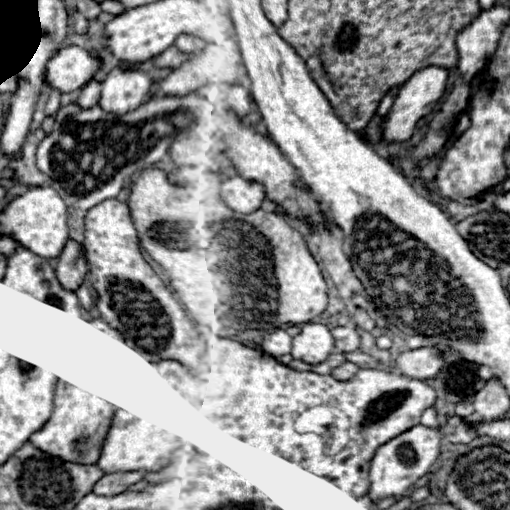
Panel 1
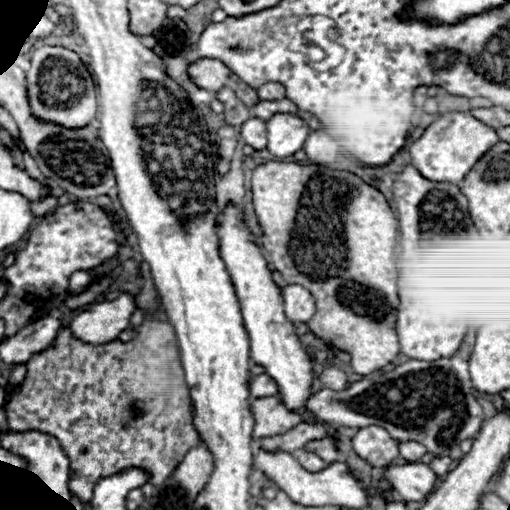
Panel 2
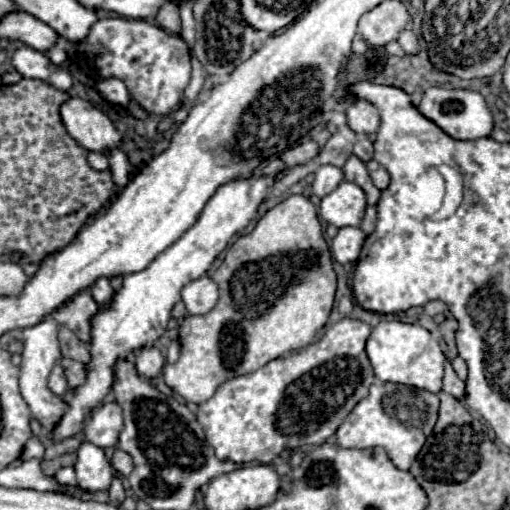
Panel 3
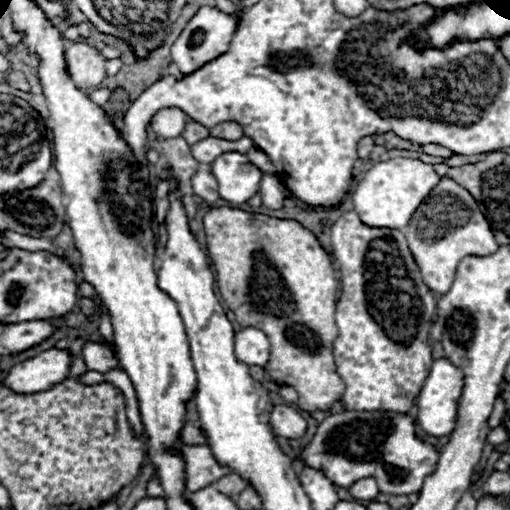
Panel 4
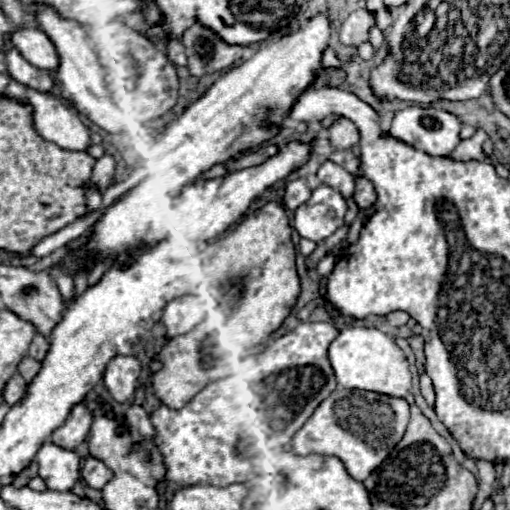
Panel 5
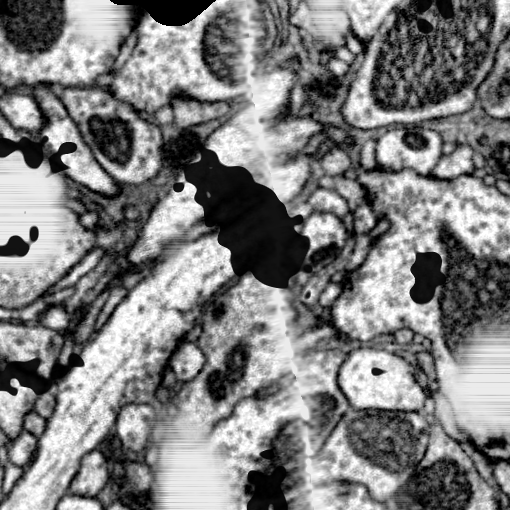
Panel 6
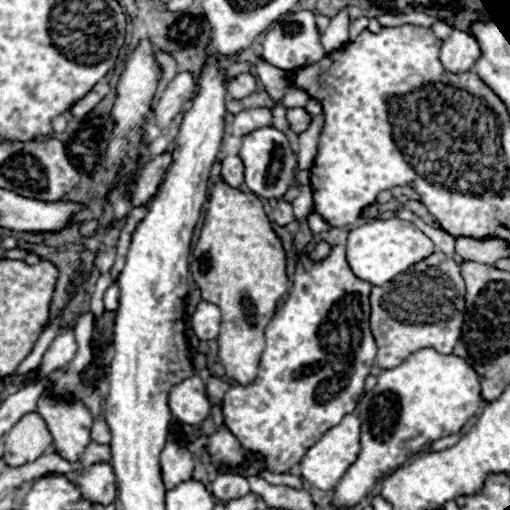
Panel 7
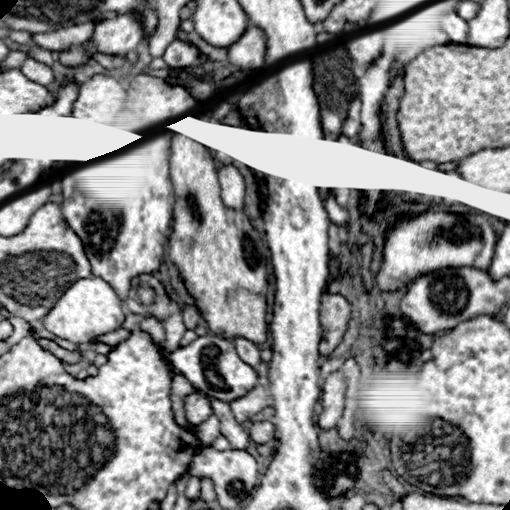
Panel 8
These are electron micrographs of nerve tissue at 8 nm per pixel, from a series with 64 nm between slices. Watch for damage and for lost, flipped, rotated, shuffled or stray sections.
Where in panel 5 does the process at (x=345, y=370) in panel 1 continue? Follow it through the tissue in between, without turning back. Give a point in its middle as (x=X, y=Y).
(x=364, y=194)

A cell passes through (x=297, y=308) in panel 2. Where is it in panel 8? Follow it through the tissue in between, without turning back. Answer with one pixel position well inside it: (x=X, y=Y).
(x=231, y=181)

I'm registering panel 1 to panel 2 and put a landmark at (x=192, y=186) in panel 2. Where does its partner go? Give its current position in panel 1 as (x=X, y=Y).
(x=381, y=261)

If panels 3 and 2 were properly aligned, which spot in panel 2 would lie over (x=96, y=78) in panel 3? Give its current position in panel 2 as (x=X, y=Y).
(x=60, y=295)

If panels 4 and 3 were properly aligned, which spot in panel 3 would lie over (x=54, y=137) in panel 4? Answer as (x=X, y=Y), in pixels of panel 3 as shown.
(x=299, y=26)

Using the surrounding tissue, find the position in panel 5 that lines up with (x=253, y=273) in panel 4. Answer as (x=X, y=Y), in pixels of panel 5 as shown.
(x=238, y=269)

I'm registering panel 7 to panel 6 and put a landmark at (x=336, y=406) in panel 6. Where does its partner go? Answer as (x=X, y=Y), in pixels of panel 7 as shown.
(x=363, y=292)

